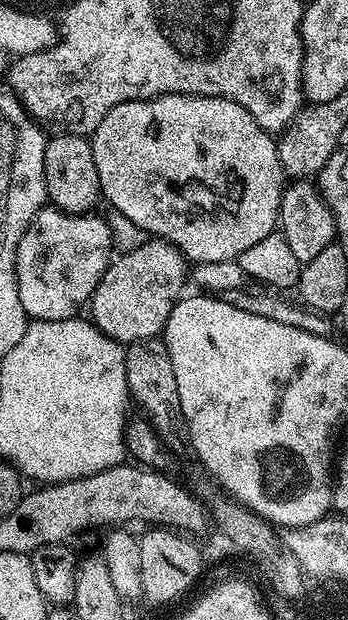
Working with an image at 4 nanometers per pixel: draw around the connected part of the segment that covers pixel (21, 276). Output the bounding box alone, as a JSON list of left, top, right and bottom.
[17,207,115,321]

